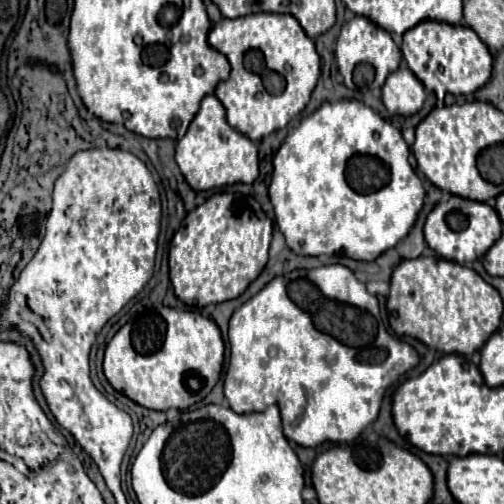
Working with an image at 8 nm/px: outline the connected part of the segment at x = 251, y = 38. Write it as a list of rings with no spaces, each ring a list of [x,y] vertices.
[[[255,13],[239,19],[223,19],[221,23],[211,27],[209,43],[231,63],[231,75],[225,83],[219,83],[219,87],[215,89],[215,97],[227,111],[227,123],[241,135],[247,135],[251,141],[261,141],[273,131],[285,127],[309,103],[309,97],[321,75],[321,59],[315,51],[313,41],[307,37],[293,15]]]

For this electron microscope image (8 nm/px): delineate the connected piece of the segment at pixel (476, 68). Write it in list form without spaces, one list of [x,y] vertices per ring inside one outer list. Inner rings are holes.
[[[421,21],[403,35],[401,53],[409,69],[421,79],[421,83],[435,91],[439,99],[447,93],[469,95],[481,89],[491,77],[493,57],[487,45],[477,37],[477,33],[467,25],[449,25],[439,21]]]

